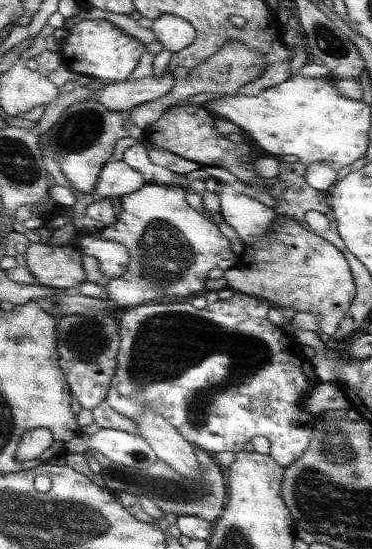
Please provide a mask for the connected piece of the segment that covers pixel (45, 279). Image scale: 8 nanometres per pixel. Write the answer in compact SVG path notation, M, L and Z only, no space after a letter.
M31 243L23 257L26 259L27 270L39 285L63 288L66 292L70 292L78 283L86 281L83 272L83 255L77 246L63 244L59 247L51 247L47 244Z

